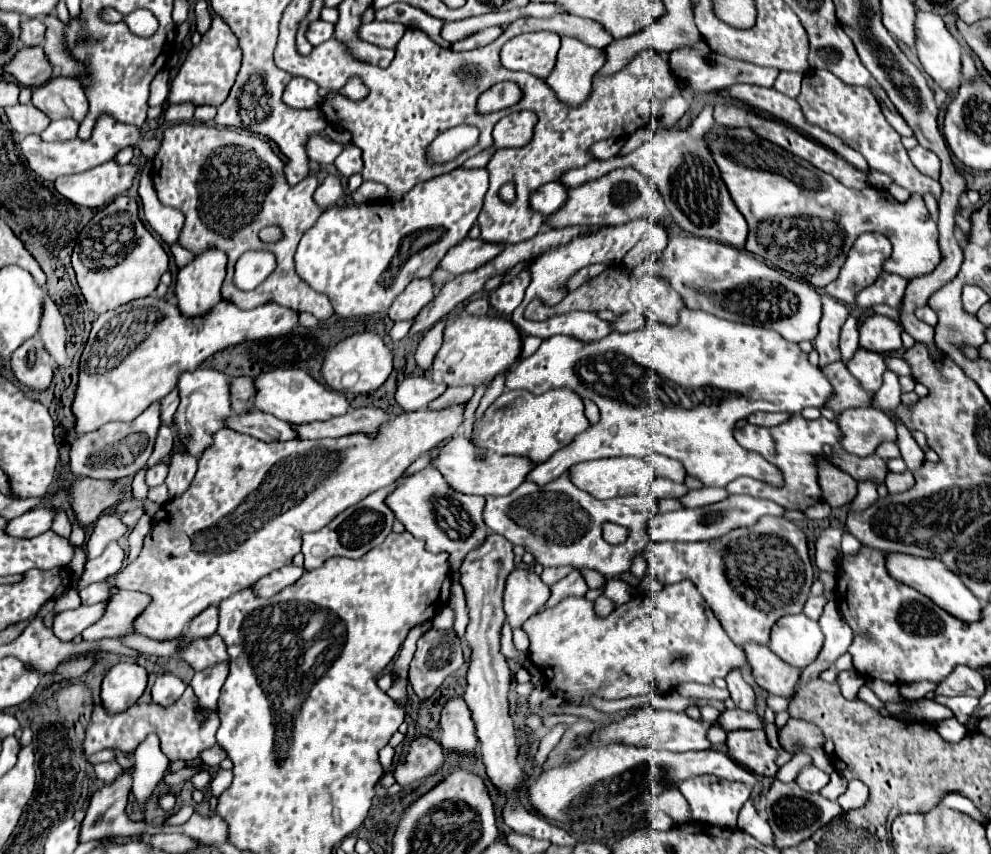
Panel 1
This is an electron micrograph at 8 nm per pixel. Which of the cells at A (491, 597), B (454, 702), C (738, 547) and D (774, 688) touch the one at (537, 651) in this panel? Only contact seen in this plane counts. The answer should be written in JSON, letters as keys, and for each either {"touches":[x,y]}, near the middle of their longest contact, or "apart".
{"A":"apart","B":"apart","C":{"touches":[707,608]},"D":{"touches":[745,656]}}

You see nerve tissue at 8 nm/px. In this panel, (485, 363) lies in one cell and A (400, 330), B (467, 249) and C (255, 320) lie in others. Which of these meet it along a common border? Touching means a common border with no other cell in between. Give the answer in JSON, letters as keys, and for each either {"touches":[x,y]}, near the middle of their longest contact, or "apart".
{"A":"apart","B":"apart","C":"apart"}

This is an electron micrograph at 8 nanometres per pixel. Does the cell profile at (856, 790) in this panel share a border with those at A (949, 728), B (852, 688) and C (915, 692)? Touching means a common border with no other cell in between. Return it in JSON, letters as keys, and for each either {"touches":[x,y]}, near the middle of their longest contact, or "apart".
{"A":"apart","B":"apart","C":"apart"}

